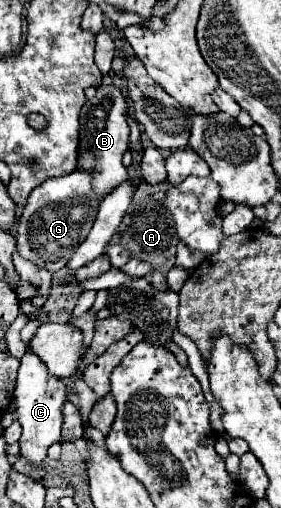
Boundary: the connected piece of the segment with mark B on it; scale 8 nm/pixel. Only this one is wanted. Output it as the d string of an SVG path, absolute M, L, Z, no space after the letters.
M115 85L97 87L95 97L89 99L81 109L77 171L87 171L91 175L91 183L97 197L109 195L119 183L123 183L123 179L127 179L127 169L121 163L123 153L129 149L129 125L125 121L125 115L125 95Z

